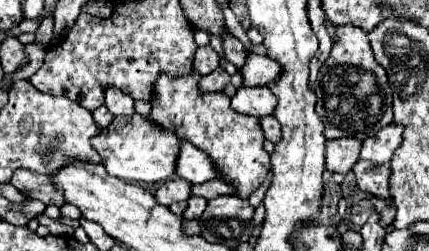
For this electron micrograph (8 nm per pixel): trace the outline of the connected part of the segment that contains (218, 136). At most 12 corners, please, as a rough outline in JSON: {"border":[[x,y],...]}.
{"border":[[195,70],[159,74],[151,118],[213,158],[237,196],[271,166],[261,124],[201,92]]}

